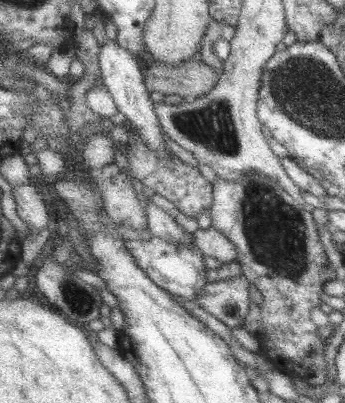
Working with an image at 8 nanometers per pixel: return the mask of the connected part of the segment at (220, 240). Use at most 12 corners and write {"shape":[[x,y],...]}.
{"shape":[[197,229],[195,245],[219,263],[237,261],[238,250],[219,229]]}

